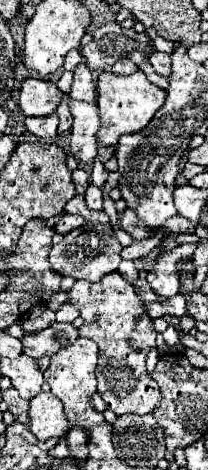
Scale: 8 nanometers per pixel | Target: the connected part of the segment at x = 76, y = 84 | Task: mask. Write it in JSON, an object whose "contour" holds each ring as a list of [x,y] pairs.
{"contour":[[[79,64],[73,70],[73,74],[75,76],[73,76],[73,84],[71,84],[69,96],[71,98],[77,98],[77,100],[95,100],[97,98],[97,92],[95,92],[91,70],[85,64]]]}

